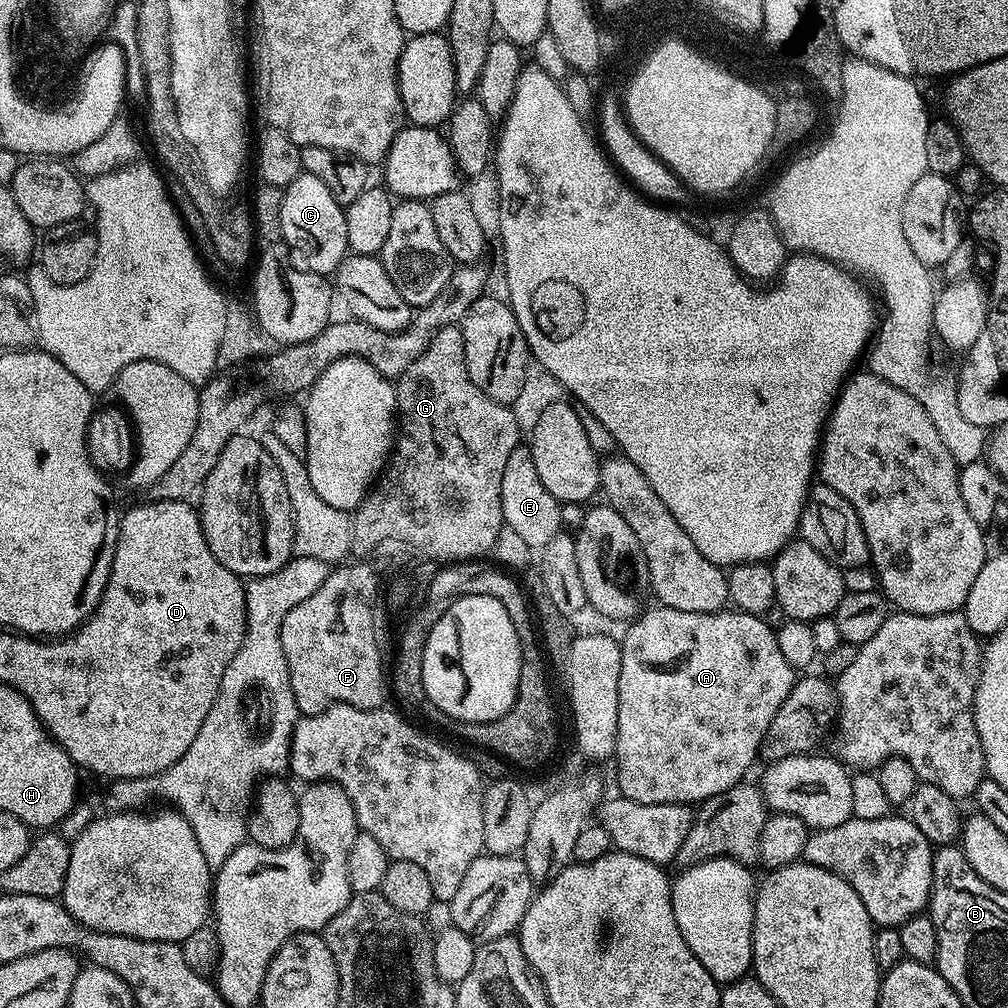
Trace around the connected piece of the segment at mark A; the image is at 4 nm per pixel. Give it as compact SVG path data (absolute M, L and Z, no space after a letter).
M663 606L649 607L641 611L635 620L627 625L628 633L622 636L620 653L622 670L618 674L618 734L616 735L616 784L620 787L619 795L636 803L680 803L691 806L699 805L711 796L722 794L745 779L748 767L761 755L762 745L768 734L768 727L774 722L774 714L786 702L790 690L798 679L797 669L786 662L778 647L776 628L768 625L767 619L735 610L719 612L691 612L674 610Z

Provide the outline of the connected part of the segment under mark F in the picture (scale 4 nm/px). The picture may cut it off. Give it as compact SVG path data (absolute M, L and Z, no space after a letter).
M344 562L329 571L326 582L306 602L298 602L286 614L282 650L300 716L313 716L331 704L379 708L385 703L386 660L377 658L376 648L372 648L373 612L368 612L368 600L372 600L368 562Z

